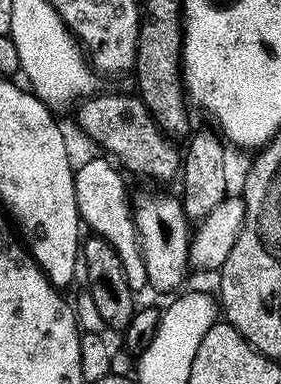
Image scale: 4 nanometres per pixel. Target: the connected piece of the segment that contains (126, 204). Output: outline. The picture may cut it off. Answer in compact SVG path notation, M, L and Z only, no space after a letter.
M110 157L91 158L74 167L75 172L75 203L82 225L88 231L113 244L117 257L125 268L125 276L129 280L129 288L136 292L146 291L147 273L143 259L143 243L135 227L132 199L127 199L127 182L124 171Z

